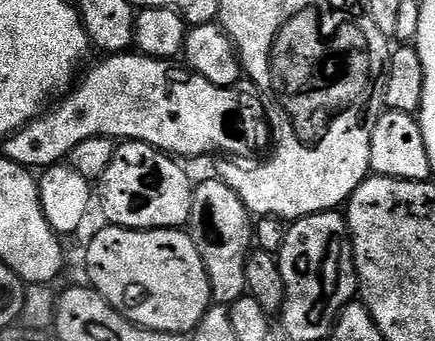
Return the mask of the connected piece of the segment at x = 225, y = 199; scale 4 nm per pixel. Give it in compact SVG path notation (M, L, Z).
M217 177L200 182L194 189L192 201L192 238L210 282L210 297L215 304L229 305L247 294L246 262L250 259L256 227L244 201L224 181Z

